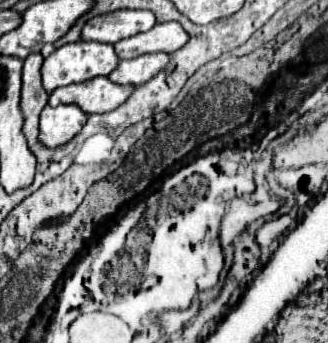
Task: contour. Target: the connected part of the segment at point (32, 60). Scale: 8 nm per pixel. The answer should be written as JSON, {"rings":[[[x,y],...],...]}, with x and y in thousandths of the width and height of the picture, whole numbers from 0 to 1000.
{"rings":[[[91,157],[73,175],[67,198],[67,286],[61,286],[61,321],[73,338],[67,385],[85,408],[85,426],[116,420],[116,338],[128,315],[146,303],[146,268],[128,251],[122,227],[122,192],[134,169],[122,157]]]}

